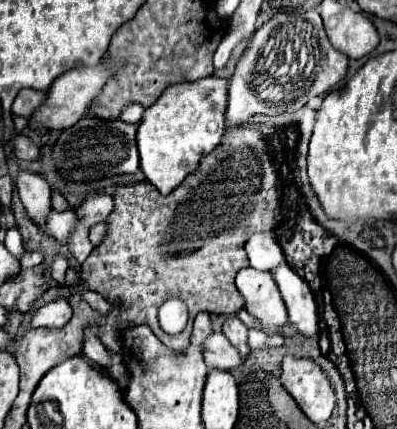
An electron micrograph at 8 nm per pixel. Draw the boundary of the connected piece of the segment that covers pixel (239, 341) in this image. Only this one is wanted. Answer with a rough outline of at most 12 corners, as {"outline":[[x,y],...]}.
{"outline":[[237,315],[223,323],[225,337],[241,351],[249,355],[247,327]]}

